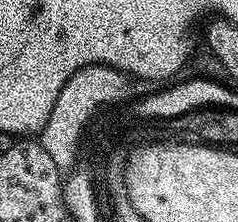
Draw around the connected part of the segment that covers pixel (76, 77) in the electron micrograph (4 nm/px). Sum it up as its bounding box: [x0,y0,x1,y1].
[41,66,128,168]

